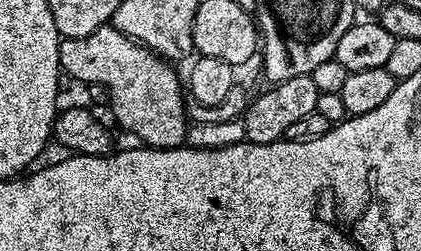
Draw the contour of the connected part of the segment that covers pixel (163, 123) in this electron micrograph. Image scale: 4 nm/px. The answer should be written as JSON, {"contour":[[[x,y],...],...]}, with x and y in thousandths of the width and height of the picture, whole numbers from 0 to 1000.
{"contour":[[[252,104],[226,120],[216,135],[207,135],[197,151],[154,151],[147,155],[145,179],[140,183],[140,247],[145,251],[145,283],[169,295],[183,327],[195,339],[209,339],[216,331],[235,331],[249,343],[259,363],[259,406],[261,426],[268,430],[278,494],[292,510],[299,530],[311,538],[325,538],[337,578],[356,590],[425,590],[442,570],[444,558],[444,367],[435,347],[435,319],[420,307],[420,287],[404,243],[392,239],[373,211],[359,203],[354,191],[342,191],[337,175],[325,171],[323,159],[311,155],[306,143],[290,135],[280,112],[266,104]]]}

